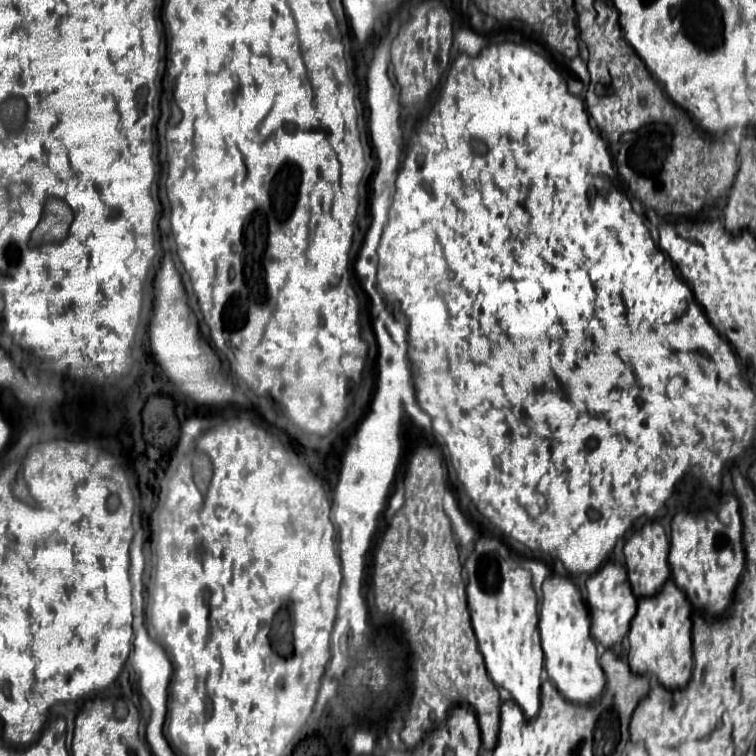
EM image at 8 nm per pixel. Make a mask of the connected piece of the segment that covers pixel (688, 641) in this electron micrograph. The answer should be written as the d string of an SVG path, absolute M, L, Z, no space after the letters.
M668 581L660 593L654 597L644 597L638 601L638 613L630 627L630 653L628 665L632 673L656 675L658 683L670 691L684 689L692 677L692 605L682 595L682 591Z

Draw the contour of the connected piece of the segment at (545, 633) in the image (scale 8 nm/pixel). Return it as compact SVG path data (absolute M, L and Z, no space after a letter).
M548 577L544 581L544 601L540 609L540 637L544 649L546 671L562 693L564 699L572 703L590 705L600 699L606 689L606 675L598 661L598 651L594 639L590 637L590 613L582 599L582 593L570 579Z

